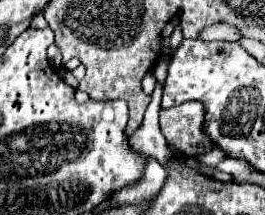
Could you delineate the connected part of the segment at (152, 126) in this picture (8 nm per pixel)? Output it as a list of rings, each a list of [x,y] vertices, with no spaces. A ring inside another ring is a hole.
[[[157,83],[155,85],[155,91],[151,95],[151,103],[145,111],[145,119],[143,119],[143,125],[141,129],[135,131],[135,135],[131,135],[131,145],[137,147],[137,151],[141,153],[147,153],[151,155],[153,159],[157,159],[163,167],[167,167],[169,163],[167,161],[179,161],[179,163],[185,163],[187,155],[181,153],[181,151],[175,151],[169,149],[169,143],[167,139],[163,137],[161,129],[159,129],[159,109],[161,109],[161,95],[163,95],[163,87]]]

